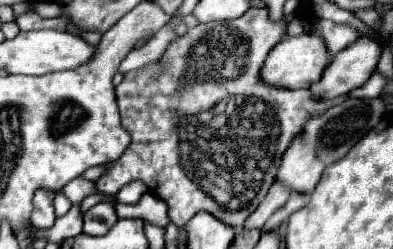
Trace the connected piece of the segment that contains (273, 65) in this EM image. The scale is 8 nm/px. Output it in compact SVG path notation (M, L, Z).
M308 31L308 33L300 33L296 37L284 37L268 53L266 63L260 71L260 77L262 77L262 81L284 87L284 89L308 89L312 83L316 83L322 77L328 63L330 63L330 57L328 57L328 51L324 49L324 41L320 41L320 37L316 37L316 33Z

